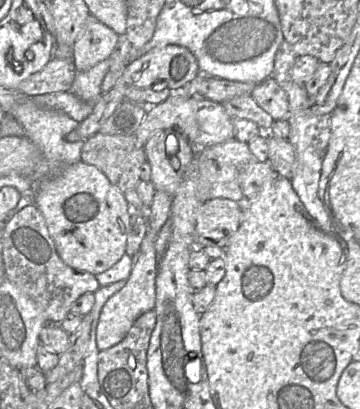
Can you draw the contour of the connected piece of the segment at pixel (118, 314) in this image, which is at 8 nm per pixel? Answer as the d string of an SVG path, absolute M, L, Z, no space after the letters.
M150 230L147 231L138 252L138 261L132 268L126 285L104 304L96 331L96 342L99 351L107 350L120 343L141 315L154 310L156 303L156 276L158 272L155 248L157 236L157 233L151 233Z

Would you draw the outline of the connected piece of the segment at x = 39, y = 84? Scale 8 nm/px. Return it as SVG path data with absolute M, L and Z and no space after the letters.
M53 57L41 71L22 81L16 92L27 97L69 92L76 74L77 70L72 59Z

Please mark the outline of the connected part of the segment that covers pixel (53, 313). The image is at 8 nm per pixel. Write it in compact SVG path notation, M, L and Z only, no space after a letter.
M34 204L10 215L2 244L6 278L40 306L49 323L61 323L81 295L101 287L94 274L75 270L61 260L45 219Z

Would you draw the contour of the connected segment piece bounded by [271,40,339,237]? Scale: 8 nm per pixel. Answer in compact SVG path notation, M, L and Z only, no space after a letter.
M284 40L281 44L280 48L278 49L275 60L274 60L274 68L271 78L276 80L279 86L286 92L289 102L289 124L290 124L290 133L288 137L288 141L293 145L296 154L295 165L293 168L293 175L291 178L292 187L299 196L301 202L305 206L309 215L316 221L316 223L326 232L334 232L338 237L333 227L333 221L330 217L329 212L327 211L325 205L323 204L322 200L319 198L318 195L318 187L319 187L319 180L322 170L322 164L328 149L328 144L330 140L330 123L329 123L329 116L330 115L322 115L322 116L315 116L309 110L309 99L308 94L306 92L306 88L304 85L297 84L291 76L291 71L294 66L295 60L297 56L294 53L292 46Z

